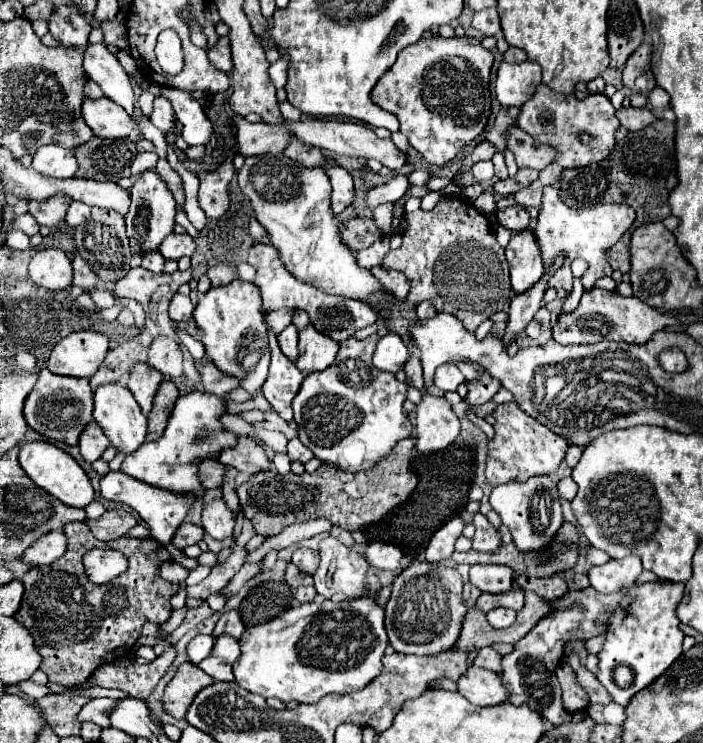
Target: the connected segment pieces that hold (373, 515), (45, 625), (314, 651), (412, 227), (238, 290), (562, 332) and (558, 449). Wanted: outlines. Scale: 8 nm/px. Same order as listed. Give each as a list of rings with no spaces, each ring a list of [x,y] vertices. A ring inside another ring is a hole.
[[[413,437],[399,441],[389,453],[389,457],[383,457],[377,465],[373,465],[373,469],[359,473],[349,473],[327,463],[323,463],[313,475],[279,475],[277,471],[267,469],[251,475],[249,481],[237,487],[239,503],[243,507],[245,517],[253,523],[255,531],[263,533],[265,537],[277,535],[293,523],[303,523],[319,517],[325,517],[333,525],[339,525],[347,531],[361,529],[369,523],[379,521],[395,505],[403,503],[415,489],[417,475],[409,469],[413,445]]]
[[[75,521],[63,527],[67,537],[67,551],[51,565],[33,567],[23,575],[23,601],[13,615],[35,639],[35,649],[41,653],[41,671],[47,673],[51,683],[59,683],[67,689],[83,685],[97,667],[113,663],[125,657],[145,621],[165,623],[171,617],[169,599],[179,591],[177,583],[163,581],[157,567],[163,561],[171,561],[167,549],[155,539],[127,539],[97,541],[85,521]],[[91,549],[117,549],[125,553],[129,567],[121,577],[115,577],[109,585],[93,585],[85,577],[83,555]]]
[[[359,597],[353,601],[323,601],[323,603],[303,603],[289,607],[283,615],[275,617],[269,623],[261,623],[243,631],[239,645],[241,655],[233,663],[235,681],[261,697],[277,697],[283,703],[317,703],[329,693],[353,693],[363,689],[373,681],[381,671],[381,657],[385,653],[385,625],[383,625],[383,607],[375,603],[375,597]]]
[[[453,195],[439,201],[431,211],[417,209],[413,213],[405,213],[407,227],[403,231],[403,245],[397,251],[389,251],[383,259],[383,267],[397,269],[405,273],[411,281],[409,297],[405,303],[409,307],[417,307],[421,301],[431,301],[437,313],[449,313],[457,317],[469,333],[489,319],[489,315],[501,311],[509,299],[511,283],[509,283],[509,265],[505,259],[505,249],[501,249],[495,241],[495,233],[485,215],[481,215],[471,203],[463,201],[463,197]]]
[[[233,279],[229,285],[211,287],[197,303],[193,313],[197,329],[203,331],[201,343],[205,347],[205,355],[215,363],[217,369],[237,377],[241,387],[253,397],[261,393],[261,385],[269,375],[269,341],[261,311],[263,307],[257,285]]]
[[[589,289],[583,293],[581,303],[571,313],[561,313],[557,323],[553,325],[553,339],[561,345],[585,345],[585,343],[599,343],[599,341],[625,341],[625,343],[645,343],[651,335],[669,321],[655,311],[653,307],[645,305],[637,297],[623,297],[617,291],[603,291],[603,289]]]
[[[515,401],[497,405],[495,413],[495,437],[487,443],[487,481],[491,487],[505,481],[527,481],[533,475],[551,475],[559,469],[567,453],[567,441],[555,435],[551,429],[533,421],[525,411],[519,409]]]

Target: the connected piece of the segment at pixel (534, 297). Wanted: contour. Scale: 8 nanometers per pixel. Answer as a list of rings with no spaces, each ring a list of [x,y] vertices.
[[[543,275],[541,281],[533,289],[529,289],[529,293],[521,293],[511,299],[507,329],[501,335],[501,341],[505,347],[509,347],[511,341],[515,341],[525,331],[527,323],[543,307],[543,293],[547,289],[547,279],[549,279],[549,275]]]

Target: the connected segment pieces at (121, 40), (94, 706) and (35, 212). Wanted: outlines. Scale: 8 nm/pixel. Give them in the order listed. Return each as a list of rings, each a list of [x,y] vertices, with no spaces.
[[[107,21],[107,23],[101,23],[99,25],[101,29],[103,29],[103,33],[105,33],[105,43],[107,45],[115,45],[115,47],[119,47],[119,49],[127,49],[129,45],[129,41],[127,41],[127,37],[125,37],[125,25],[121,25],[121,23],[117,23],[117,21]]]
[[[91,699],[79,713],[77,721],[93,721],[101,727],[109,727],[109,711],[113,709],[113,699]]]
[[[57,195],[47,201],[30,200],[29,213],[37,219],[39,225],[53,227],[53,225],[65,223],[65,213],[69,205],[71,205],[71,197],[67,195]]]

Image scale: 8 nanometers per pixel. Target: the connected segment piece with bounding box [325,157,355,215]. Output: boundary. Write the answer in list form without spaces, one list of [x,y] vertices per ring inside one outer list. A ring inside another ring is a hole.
[[[327,157],[325,159],[325,173],[329,175],[331,179],[331,187],[333,187],[333,195],[331,195],[331,211],[333,215],[339,215],[343,213],[351,201],[353,201],[353,195],[355,195],[355,189],[353,189],[353,177],[339,165],[335,165],[333,157]]]

